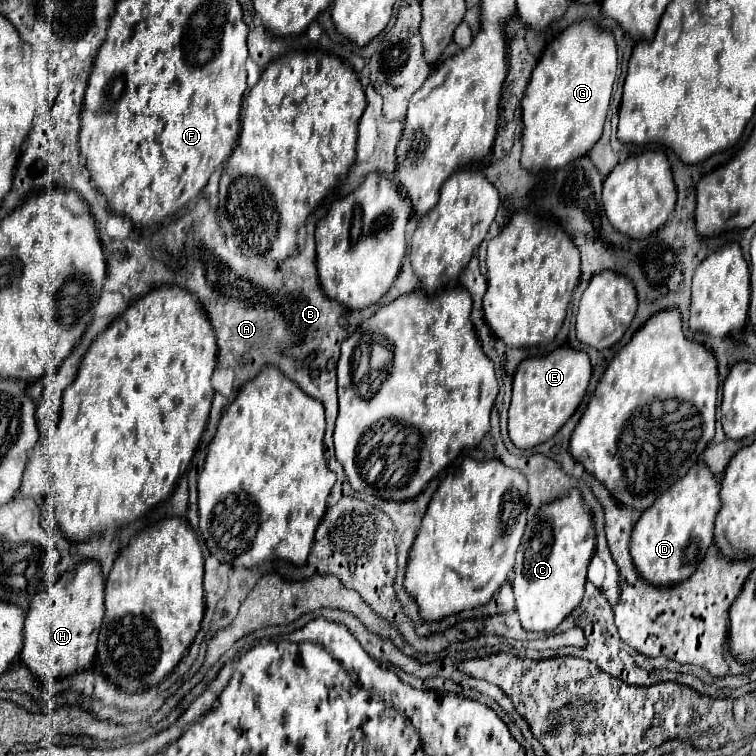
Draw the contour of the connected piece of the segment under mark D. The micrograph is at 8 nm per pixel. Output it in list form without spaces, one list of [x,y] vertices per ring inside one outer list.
[[[700,461],[674,487],[664,491],[634,525],[630,551],[640,575],[654,585],[674,585],[688,579],[714,541],[712,531],[718,511],[720,483],[708,465]]]

